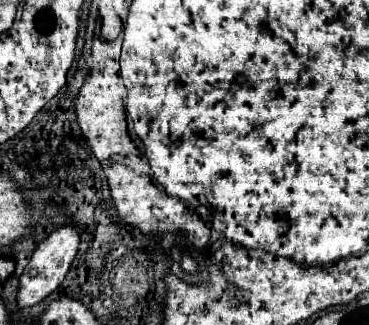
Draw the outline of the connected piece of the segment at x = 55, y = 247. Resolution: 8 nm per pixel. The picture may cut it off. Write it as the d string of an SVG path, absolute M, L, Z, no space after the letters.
M70 223L70 225L64 225L56 231L52 231L40 245L38 249L34 251L30 263L26 265L22 277L20 277L20 287L18 287L18 295L16 295L16 301L18 301L18 307L20 309L26 309L26 307L32 307L32 305L38 305L42 299L46 299L50 293L54 293L68 269L70 269L70 263L78 251L78 243L80 243L80 237L78 237L78 229Z

